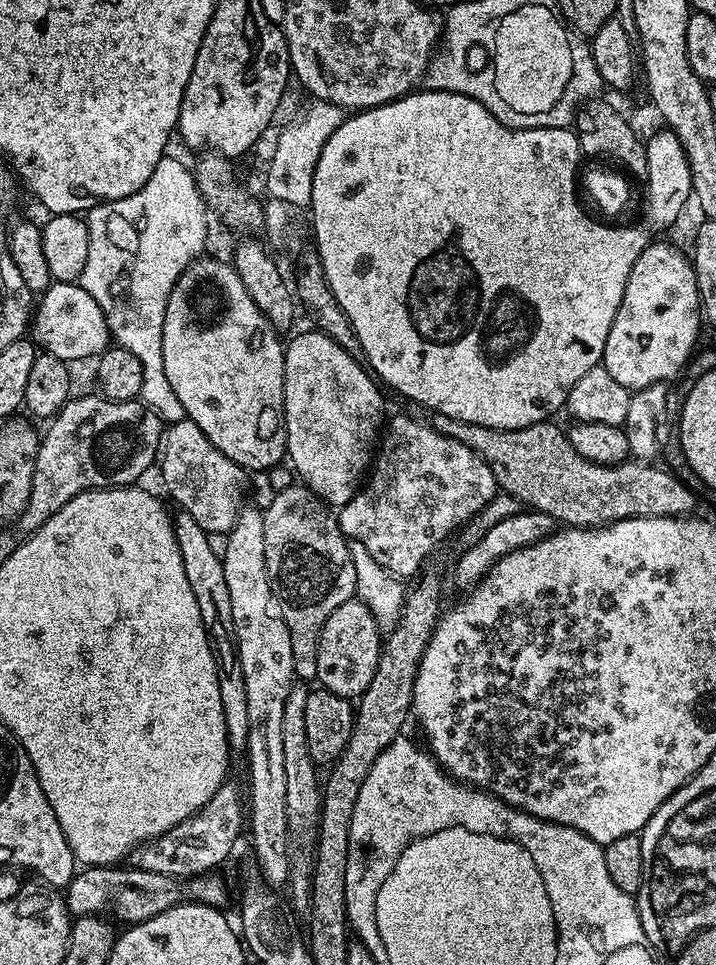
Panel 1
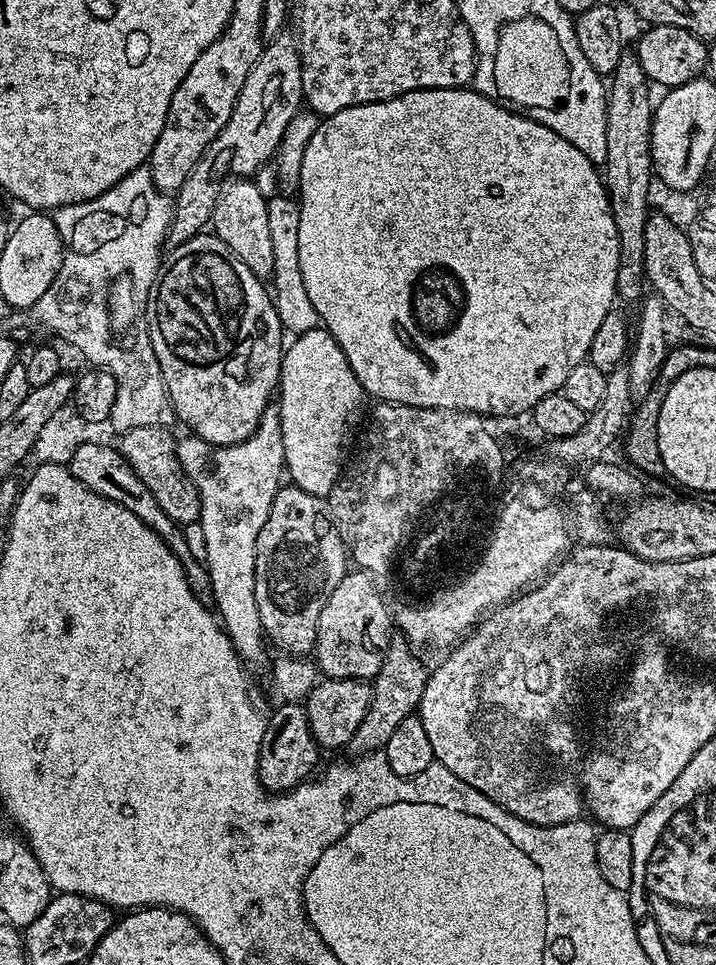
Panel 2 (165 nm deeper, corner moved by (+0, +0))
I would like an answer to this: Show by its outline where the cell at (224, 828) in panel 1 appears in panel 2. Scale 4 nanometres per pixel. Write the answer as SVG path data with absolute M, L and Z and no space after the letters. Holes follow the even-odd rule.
M284 702L267 717L268 729L262 738L260 750L260 785L269 793L291 792L305 783L313 775L316 763L320 760L322 749L316 743L314 734L308 725L308 716L304 713L304 704Z

